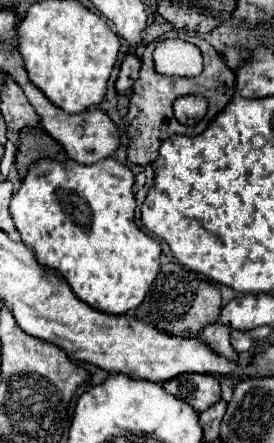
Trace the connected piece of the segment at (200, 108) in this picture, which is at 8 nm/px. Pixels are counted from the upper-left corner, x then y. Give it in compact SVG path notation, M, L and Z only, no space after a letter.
M188 94L180 96L174 102L174 116L184 126L194 126L204 118L208 107L208 101L200 94Z

